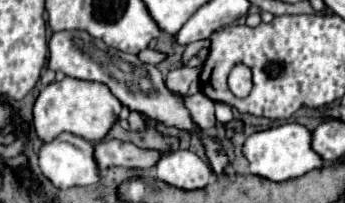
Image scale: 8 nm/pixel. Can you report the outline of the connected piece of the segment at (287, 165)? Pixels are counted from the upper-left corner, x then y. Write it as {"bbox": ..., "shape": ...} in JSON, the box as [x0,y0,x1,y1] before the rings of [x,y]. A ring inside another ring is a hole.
{"bbox":[243,123,325,181],"shape":[[[285,123],[249,135],[243,143],[243,155],[249,161],[249,171],[269,181],[295,179],[325,165],[323,159],[311,147],[311,133],[299,123]]]}

